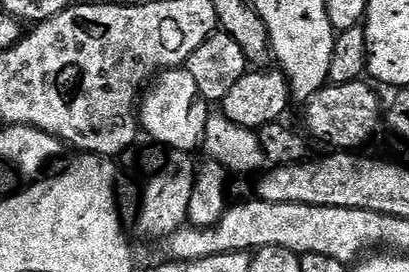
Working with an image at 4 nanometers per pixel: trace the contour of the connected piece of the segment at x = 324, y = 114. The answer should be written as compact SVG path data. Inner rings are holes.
M360 78L345 85L328 83L327 87L313 94L313 98L302 105L302 127L306 135L312 141L328 144L326 147L331 150L362 149L362 144L381 128L381 100L379 104L379 96L370 86L366 79Z

